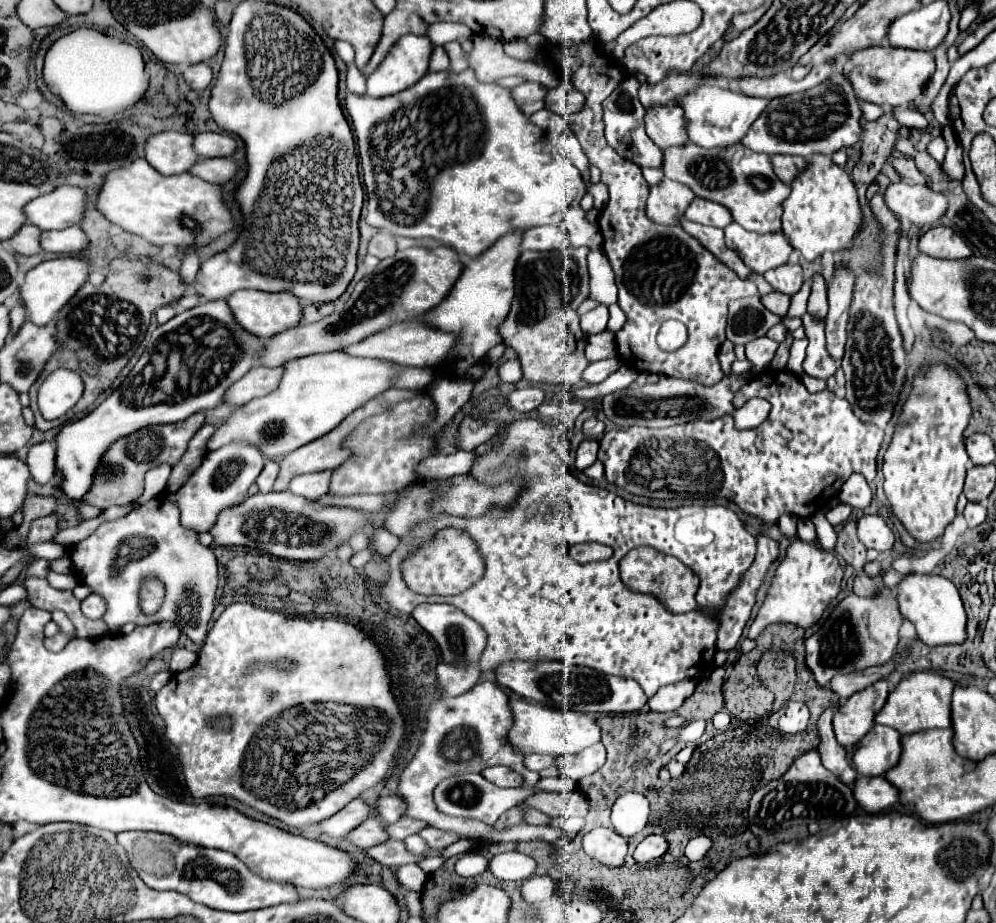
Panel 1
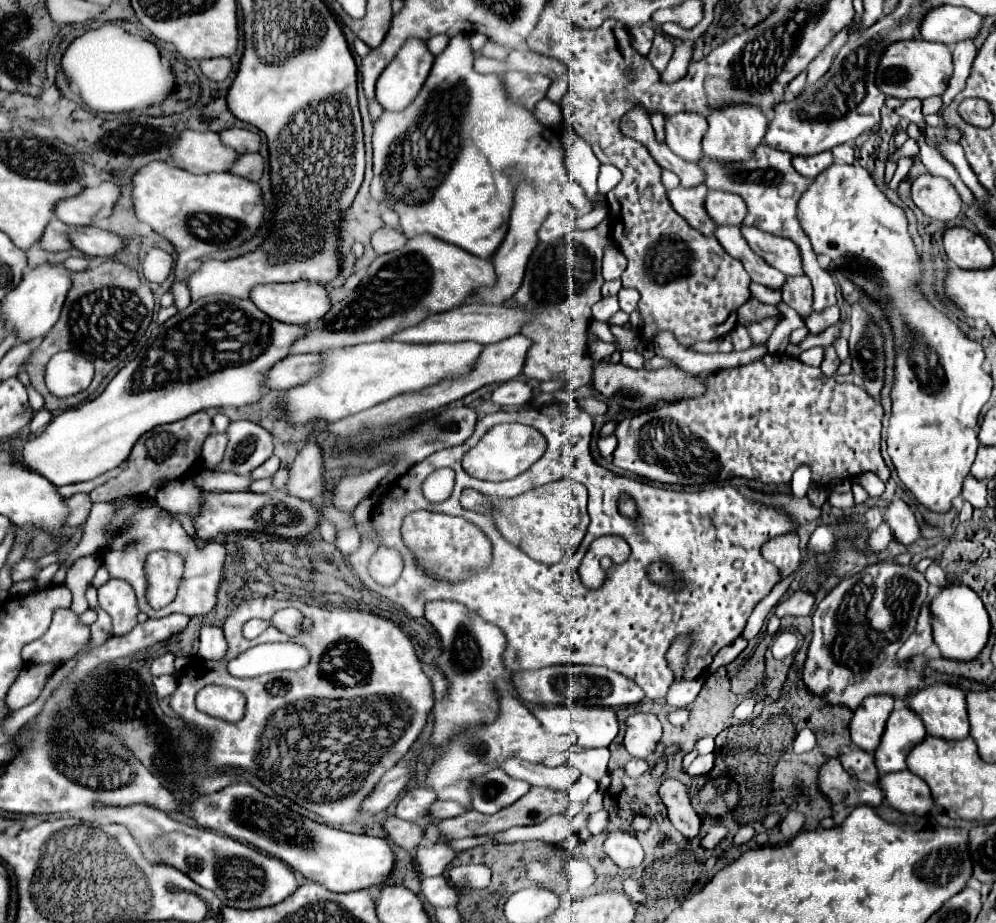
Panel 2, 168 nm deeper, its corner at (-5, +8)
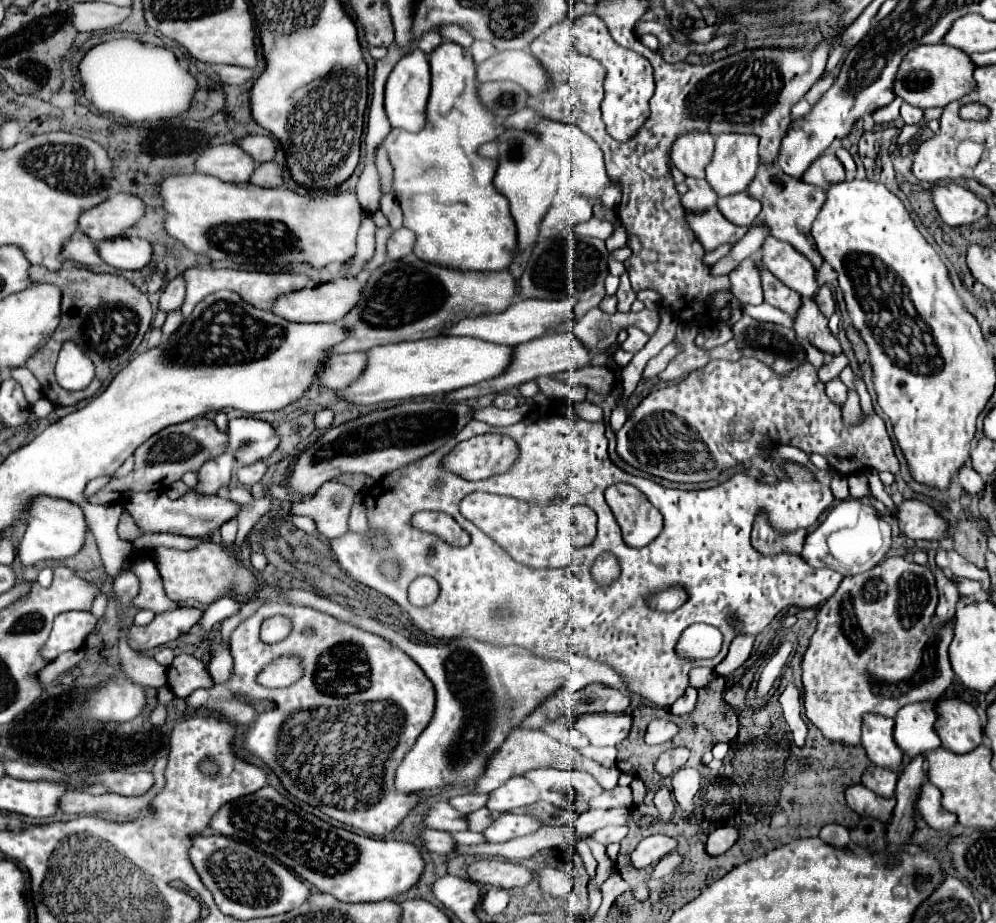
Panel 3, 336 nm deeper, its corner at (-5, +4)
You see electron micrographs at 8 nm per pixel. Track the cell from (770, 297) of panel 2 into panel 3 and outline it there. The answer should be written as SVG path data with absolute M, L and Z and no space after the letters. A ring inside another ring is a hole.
M744 259L738 269L730 273L730 291L740 303L748 305L760 305L762 299L762 283L760 283L760 271L756 267L754 259Z

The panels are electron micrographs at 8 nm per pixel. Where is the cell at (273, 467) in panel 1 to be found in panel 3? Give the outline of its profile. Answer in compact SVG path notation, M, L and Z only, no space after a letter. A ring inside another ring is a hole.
M256 461L256 463L252 463L252 465L242 465L242 467L238 467L236 477L238 477L238 481L240 481L244 487L252 487L254 483L258 483L258 481L264 477L266 469L268 469L268 465L266 465L264 461Z

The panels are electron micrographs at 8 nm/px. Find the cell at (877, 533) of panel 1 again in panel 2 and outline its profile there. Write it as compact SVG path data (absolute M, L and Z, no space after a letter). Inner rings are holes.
M894 499L892 503L888 503L888 507L884 507L884 511L882 511L882 517L888 523L888 527L892 529L894 539L898 543L910 545L920 537L918 521L916 521L912 509L904 501Z

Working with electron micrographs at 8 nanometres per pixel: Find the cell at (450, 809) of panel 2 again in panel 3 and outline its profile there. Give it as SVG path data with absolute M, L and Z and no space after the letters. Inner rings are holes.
M468 793L468 795L460 795L460 797L454 797L450 799L450 803L462 813L462 815L468 815L480 807L484 807L488 801L488 795L476 795L476 793Z

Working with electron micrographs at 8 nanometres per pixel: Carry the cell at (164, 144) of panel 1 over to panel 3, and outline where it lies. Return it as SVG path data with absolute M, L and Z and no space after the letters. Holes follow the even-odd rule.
M212 145L200 153L196 169L226 183L248 183L258 163L238 145Z

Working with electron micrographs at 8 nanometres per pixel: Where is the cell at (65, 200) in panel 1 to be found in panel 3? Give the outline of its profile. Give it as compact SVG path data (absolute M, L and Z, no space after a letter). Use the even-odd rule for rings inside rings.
M112 195L104 205L90 209L80 215L80 231L92 237L92 241L122 237L130 227L134 227L146 213L146 205L134 195Z

